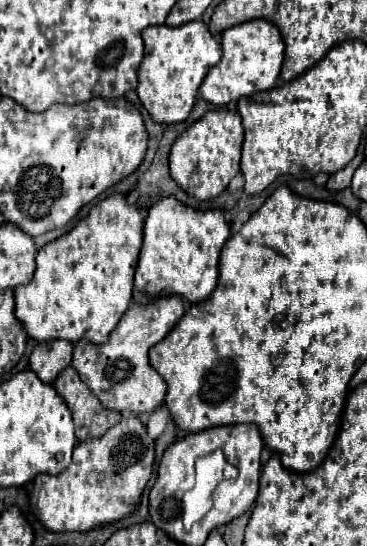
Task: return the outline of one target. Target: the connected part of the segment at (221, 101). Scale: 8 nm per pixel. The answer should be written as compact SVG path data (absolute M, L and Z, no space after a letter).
M254 19L242 25L234 25L224 31L222 59L206 75L200 93L212 105L228 105L230 101L238 101L242 95L268 91L278 81L282 61L284 61L284 41L276 25L272 25L266 19Z

